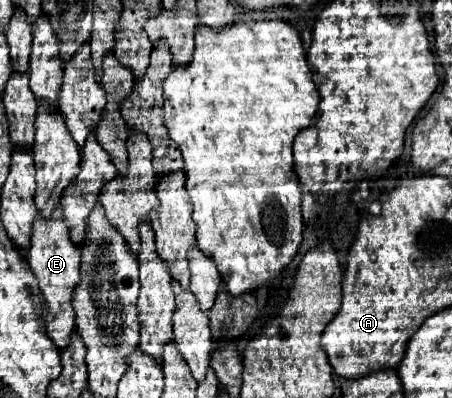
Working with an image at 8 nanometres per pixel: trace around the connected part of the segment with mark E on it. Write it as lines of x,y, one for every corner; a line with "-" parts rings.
61,206
53,210
51,220
43,220
41,216
35,218
27,262
29,262
31,272
39,280
39,292
43,294
43,298
47,302
45,310
41,310
41,318
45,322
47,336
61,350
61,348
65,348
65,344
69,344
69,336
73,334
73,328
75,328
75,312
73,312
71,300
73,300
73,288
77,288
77,284
81,282
81,274
79,274
81,250
69,238
69,230
65,226

